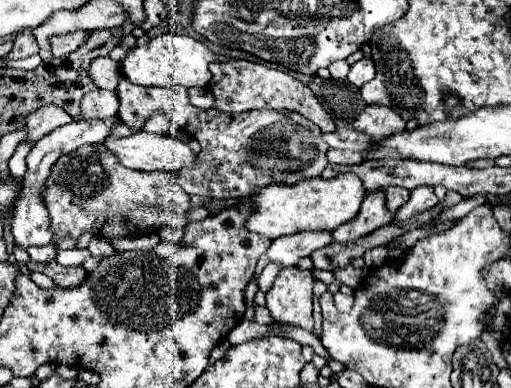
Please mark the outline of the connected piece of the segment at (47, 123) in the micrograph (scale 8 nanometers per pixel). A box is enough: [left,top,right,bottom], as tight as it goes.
[24,106,72,144]

